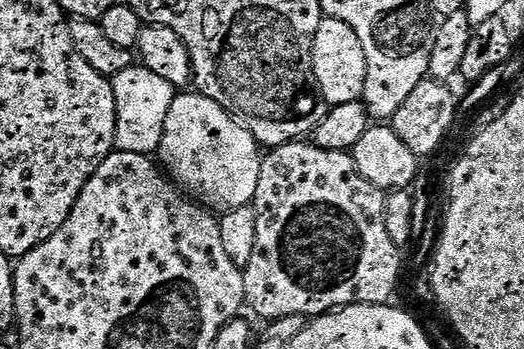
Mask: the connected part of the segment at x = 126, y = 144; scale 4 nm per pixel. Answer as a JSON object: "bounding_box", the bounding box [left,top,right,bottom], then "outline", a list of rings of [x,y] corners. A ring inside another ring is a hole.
{"bounding_box":[111,64,175,155],"outline":[[[140,64],[119,72],[111,81],[117,109],[116,149],[136,154],[156,155],[161,149],[163,124],[167,124],[167,112],[175,97],[173,86]]]}

